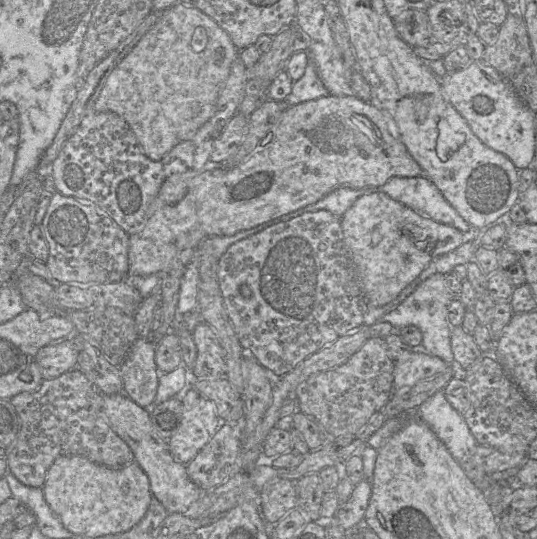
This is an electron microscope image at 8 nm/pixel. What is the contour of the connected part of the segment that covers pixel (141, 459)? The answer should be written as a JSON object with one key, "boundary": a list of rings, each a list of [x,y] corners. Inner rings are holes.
{"boundary":[[[123,392],[104,395],[104,412],[111,429],[130,447],[134,461],[149,478],[150,490],[169,513],[185,512],[203,494],[201,488],[191,481],[186,465],[176,461],[167,440],[161,438],[150,420],[149,411],[128,398]]]}

